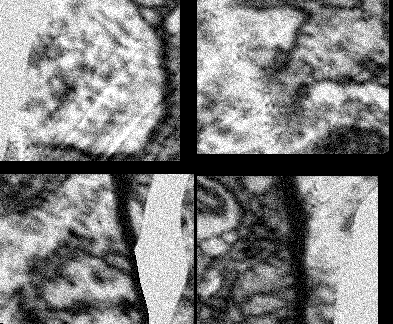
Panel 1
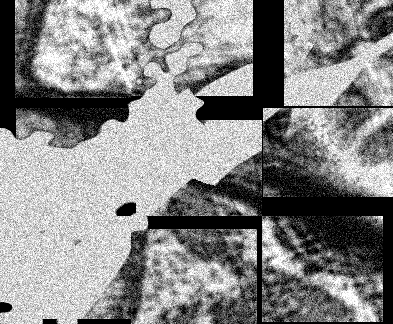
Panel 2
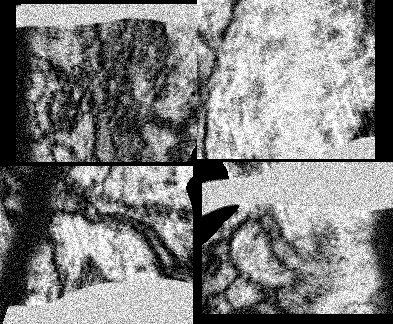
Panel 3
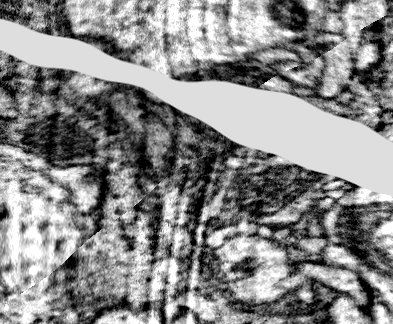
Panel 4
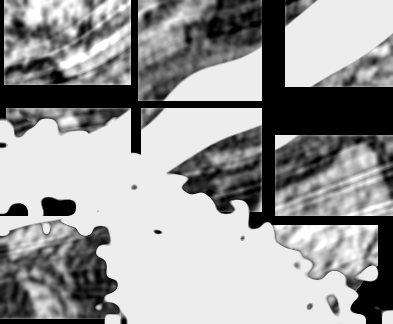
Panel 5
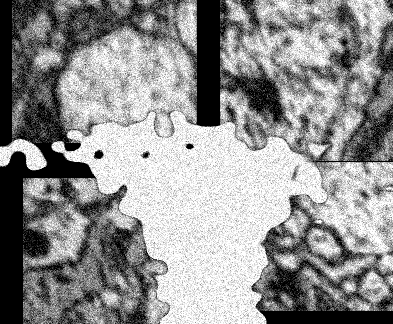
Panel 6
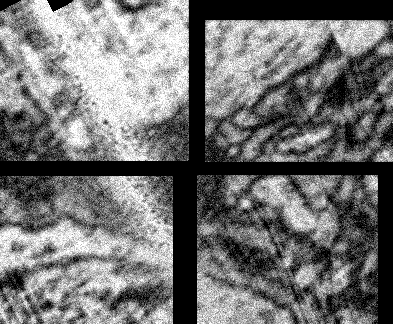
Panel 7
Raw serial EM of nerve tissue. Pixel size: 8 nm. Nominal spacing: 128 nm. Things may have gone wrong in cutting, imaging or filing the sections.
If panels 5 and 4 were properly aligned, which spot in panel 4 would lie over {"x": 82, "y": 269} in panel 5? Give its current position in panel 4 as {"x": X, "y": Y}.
{"x": 274, "y": 200}

